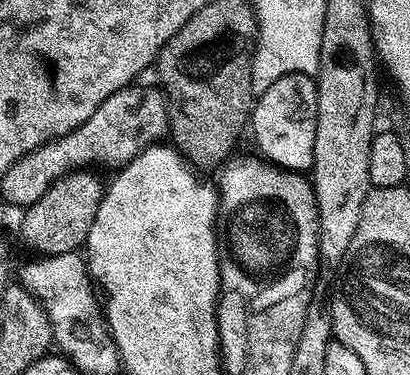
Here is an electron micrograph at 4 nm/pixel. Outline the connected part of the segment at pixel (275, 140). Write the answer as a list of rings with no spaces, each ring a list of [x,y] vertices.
[[[288,73],[283,79],[275,79],[267,91],[263,91],[255,101],[251,114],[251,133],[257,140],[256,152],[264,160],[280,169],[309,171],[313,167],[315,155],[315,123],[317,122],[317,82],[305,73]]]

